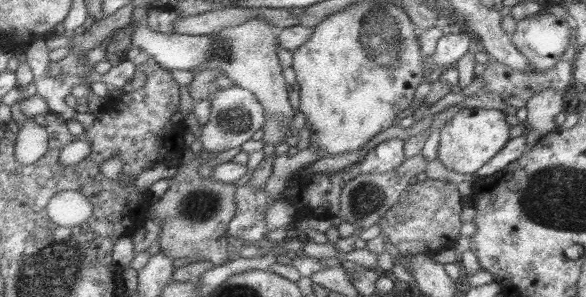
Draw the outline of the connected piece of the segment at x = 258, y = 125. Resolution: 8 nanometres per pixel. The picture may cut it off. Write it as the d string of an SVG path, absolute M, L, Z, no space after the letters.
M238 86L221 88L209 92L211 96L210 117L208 123L202 127L201 141L203 149L209 152L220 153L246 143L262 133L265 125L265 111L256 95L251 91Z

